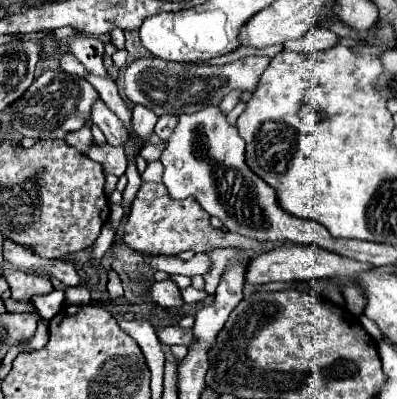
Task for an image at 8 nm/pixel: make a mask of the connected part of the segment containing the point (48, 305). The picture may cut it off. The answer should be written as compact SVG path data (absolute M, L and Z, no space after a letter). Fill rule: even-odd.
M54 289L52 293L48 293L48 295L44 295L44 297L34 297L32 301L34 301L36 309L40 311L42 319L44 319L44 321L50 321L50 319L60 311L60 305L62 305L64 297L66 297L66 295L64 295L62 289Z

